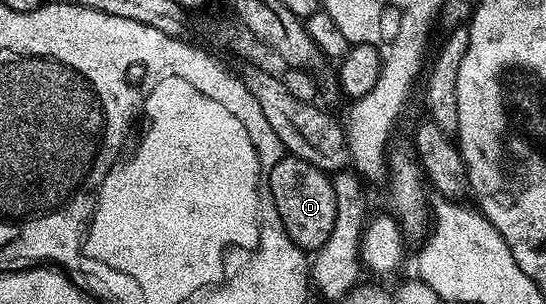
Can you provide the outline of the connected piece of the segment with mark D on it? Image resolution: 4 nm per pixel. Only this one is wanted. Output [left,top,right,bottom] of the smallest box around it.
[265,154,337,254]

